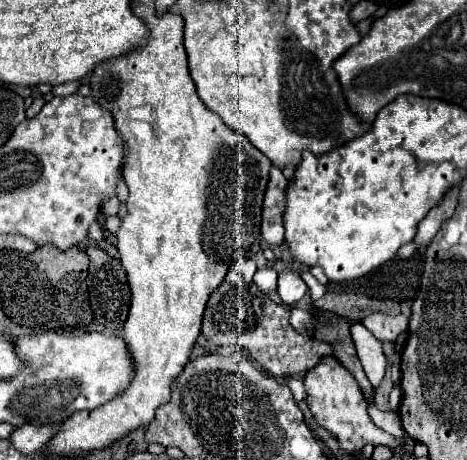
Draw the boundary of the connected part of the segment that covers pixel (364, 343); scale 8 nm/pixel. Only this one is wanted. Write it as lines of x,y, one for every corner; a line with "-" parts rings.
352,324
350,334
352,334
354,346
356,346
356,354
364,366
364,372
366,372
370,384
376,388
382,382
386,368
388,368
386,356
382,354
380,340
374,338
372,332
368,332
362,324

